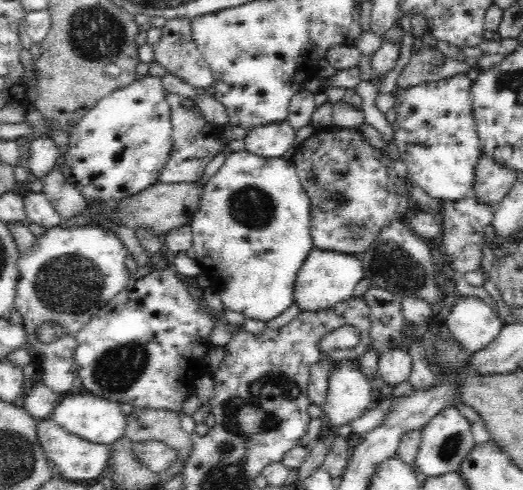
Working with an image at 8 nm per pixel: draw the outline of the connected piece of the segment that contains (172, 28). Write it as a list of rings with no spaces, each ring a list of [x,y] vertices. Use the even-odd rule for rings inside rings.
[[[188,17],[167,20],[161,32],[160,42],[152,47],[154,62],[194,88],[213,86],[211,70],[192,36],[192,20]]]

